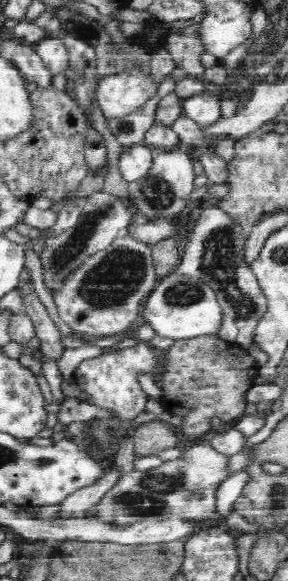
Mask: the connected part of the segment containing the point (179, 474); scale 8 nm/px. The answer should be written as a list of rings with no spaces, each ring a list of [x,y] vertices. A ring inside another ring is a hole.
[[[119,432],[119,441],[110,466],[117,467],[121,476],[94,506],[95,519],[115,526],[129,526],[147,516],[159,519],[180,516],[185,520],[195,520],[200,526],[213,522],[218,486],[231,476],[227,471],[229,457],[213,449],[208,441],[208,444],[193,444],[183,460],[171,460],[159,468],[139,472],[134,466],[135,441],[131,434]]]

